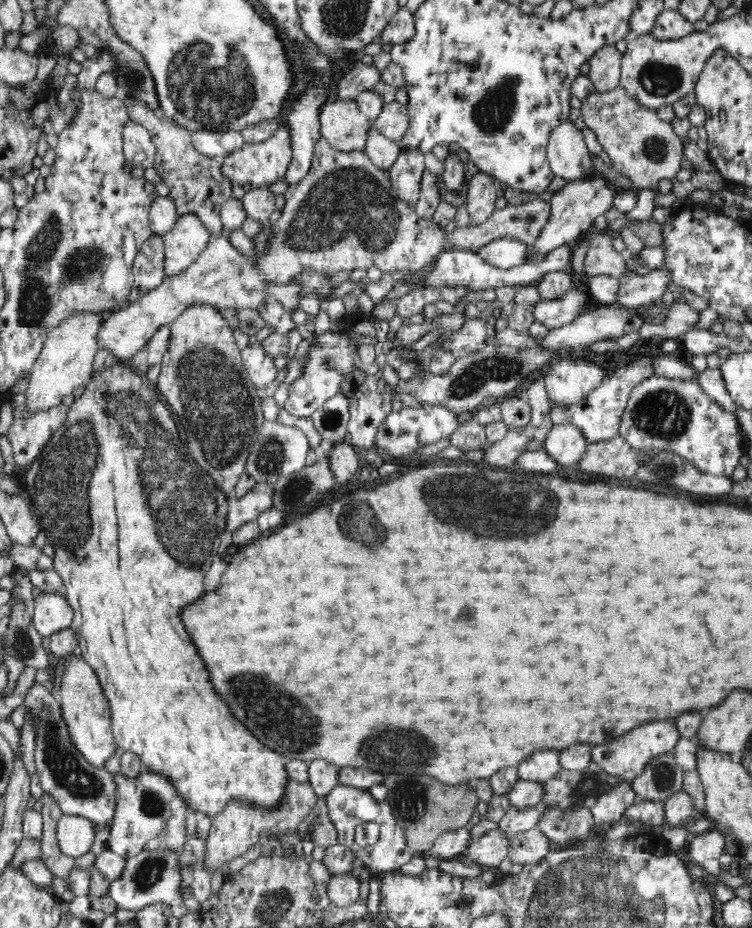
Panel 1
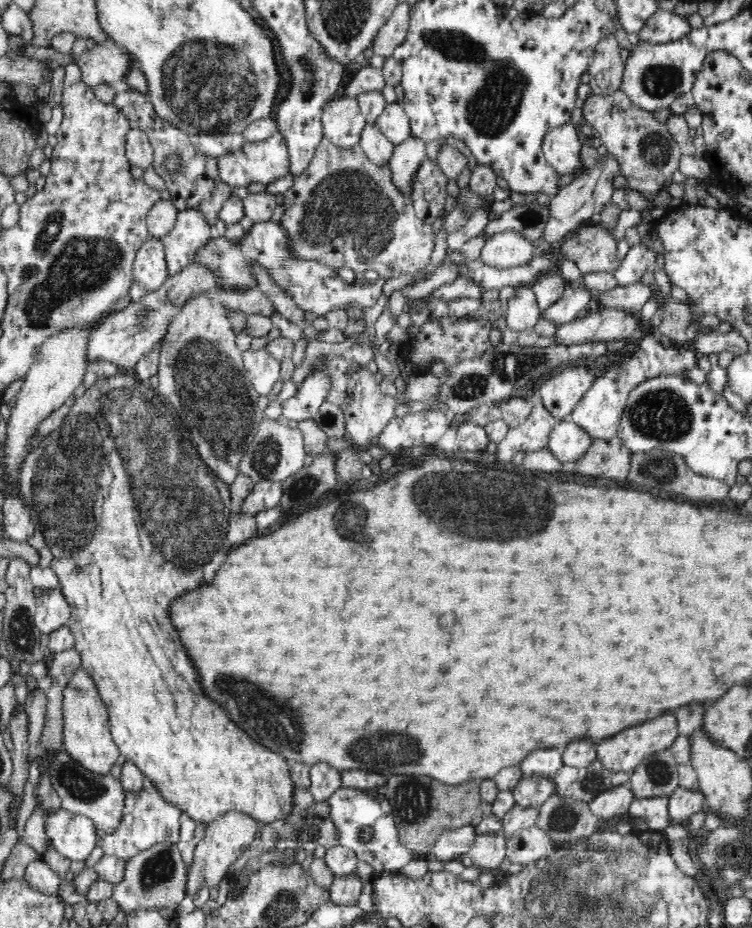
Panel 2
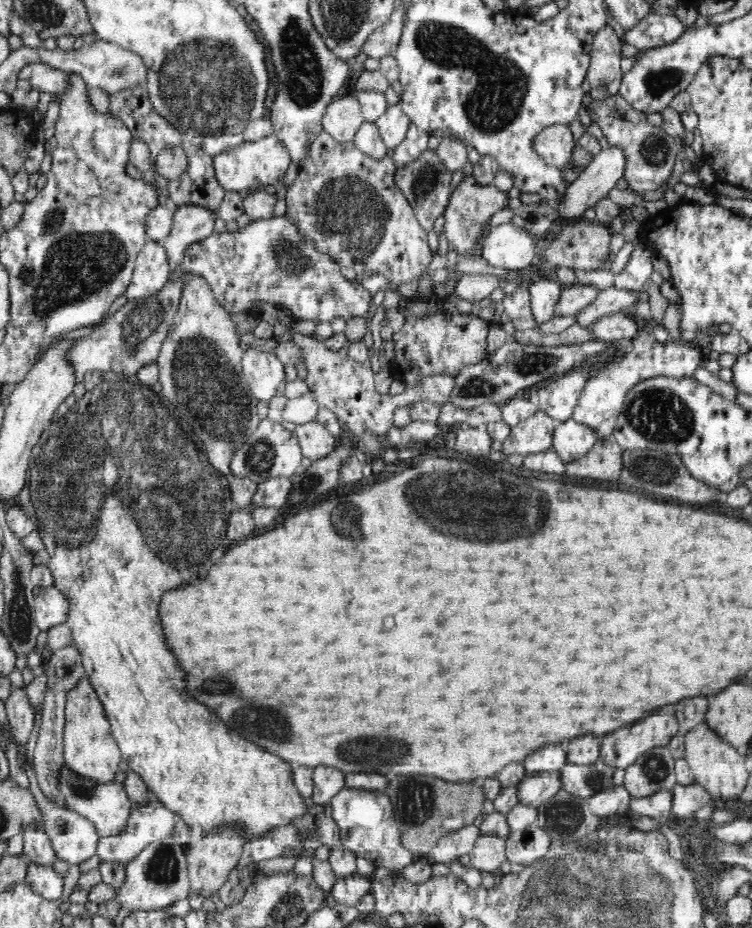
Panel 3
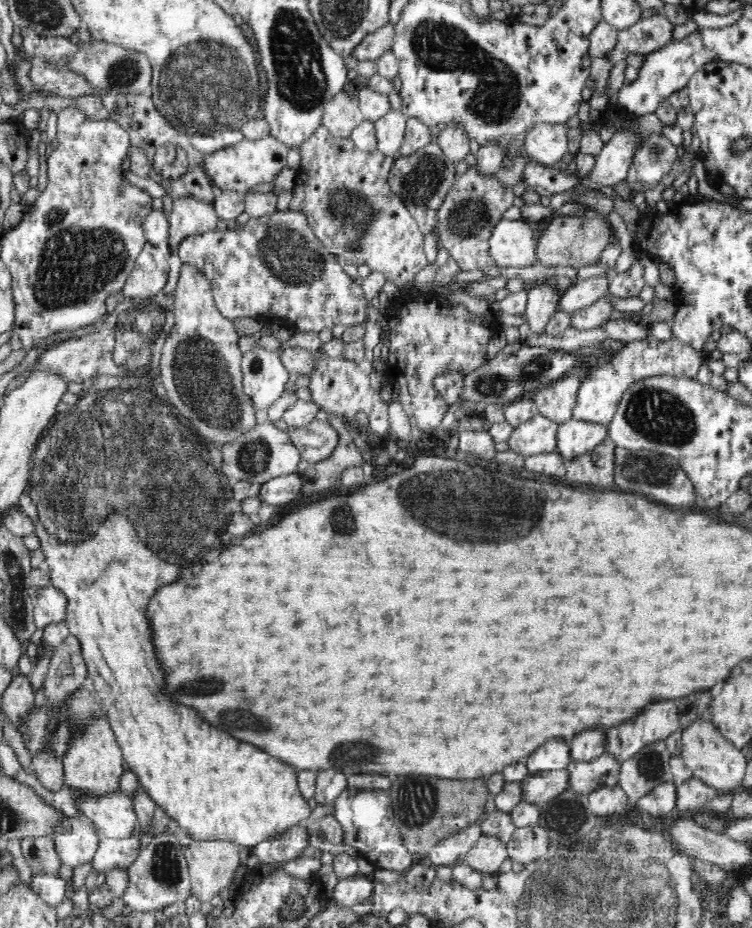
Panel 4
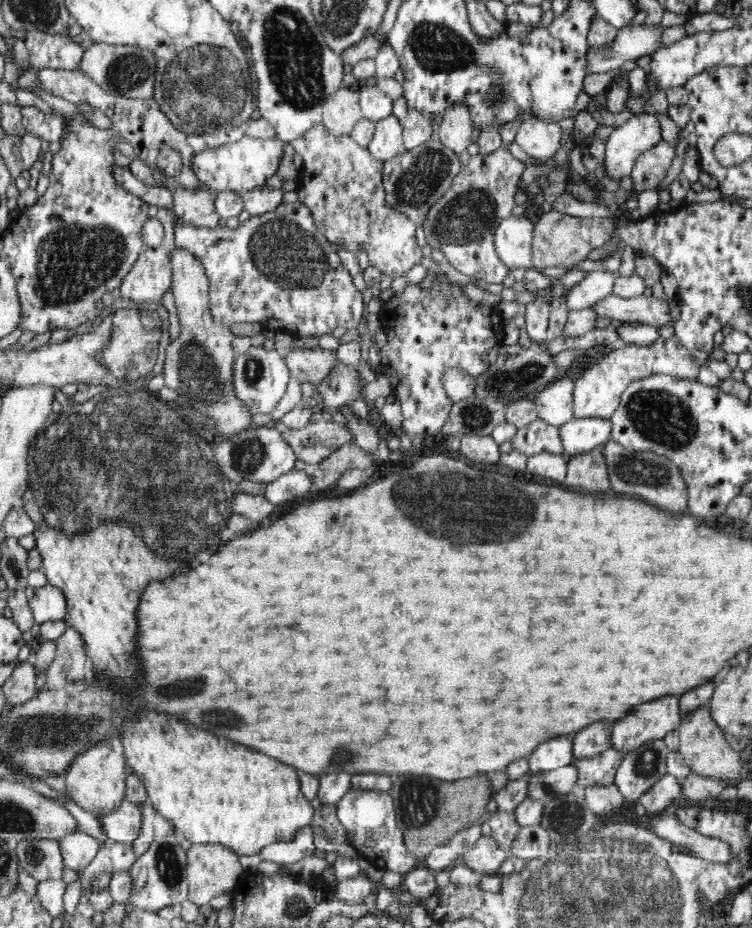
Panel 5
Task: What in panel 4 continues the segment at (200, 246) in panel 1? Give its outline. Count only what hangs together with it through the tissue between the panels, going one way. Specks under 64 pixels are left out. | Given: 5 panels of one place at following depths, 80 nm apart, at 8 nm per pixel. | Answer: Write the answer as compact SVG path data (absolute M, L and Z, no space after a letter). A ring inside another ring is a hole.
M190 196L173 198L169 217L169 238L163 247L178 253L183 241L209 234L217 229L218 220L213 204L200 202Z

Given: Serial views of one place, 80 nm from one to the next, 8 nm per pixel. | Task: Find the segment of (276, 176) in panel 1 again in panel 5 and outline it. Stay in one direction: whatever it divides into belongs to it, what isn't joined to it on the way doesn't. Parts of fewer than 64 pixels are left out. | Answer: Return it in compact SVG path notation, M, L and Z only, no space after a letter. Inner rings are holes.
M245 135L239 141L195 153L192 170L202 186L205 185L213 193L234 191L241 195L243 192L265 186L266 182L278 172L284 153L284 143L275 136L260 139Z

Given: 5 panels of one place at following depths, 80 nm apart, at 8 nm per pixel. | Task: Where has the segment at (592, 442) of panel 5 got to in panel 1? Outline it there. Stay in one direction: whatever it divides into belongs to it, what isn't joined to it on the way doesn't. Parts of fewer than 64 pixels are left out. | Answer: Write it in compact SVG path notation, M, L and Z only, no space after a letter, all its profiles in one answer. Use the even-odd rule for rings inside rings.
M568 422L553 425L542 442L542 448L563 468L578 464L586 452L587 444L578 427Z

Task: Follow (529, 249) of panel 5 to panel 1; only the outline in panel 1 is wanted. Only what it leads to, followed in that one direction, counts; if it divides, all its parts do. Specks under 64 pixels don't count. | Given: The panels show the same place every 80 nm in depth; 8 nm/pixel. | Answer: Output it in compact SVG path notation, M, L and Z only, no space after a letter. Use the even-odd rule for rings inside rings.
M501 239L485 245L477 253L487 264L510 270L527 262L527 246L520 241Z

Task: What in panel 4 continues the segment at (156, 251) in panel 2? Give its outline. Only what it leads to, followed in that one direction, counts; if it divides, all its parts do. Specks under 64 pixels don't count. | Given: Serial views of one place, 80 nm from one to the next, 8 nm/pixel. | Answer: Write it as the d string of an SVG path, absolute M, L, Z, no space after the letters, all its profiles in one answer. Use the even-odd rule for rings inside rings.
M147 243L122 291L124 297L140 302L156 296L167 284L169 272L170 264L165 248Z

